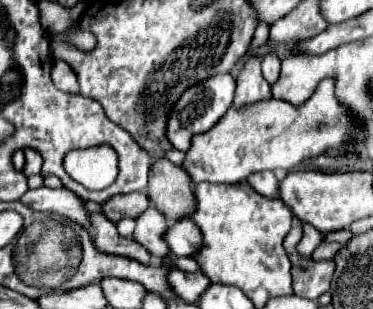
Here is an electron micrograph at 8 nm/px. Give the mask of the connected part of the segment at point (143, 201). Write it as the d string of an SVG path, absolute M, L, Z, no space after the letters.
M130 192L126 196L112 196L106 204L102 204L102 212L108 216L112 222L120 222L122 218L130 216L136 218L150 206L146 194L142 192Z

